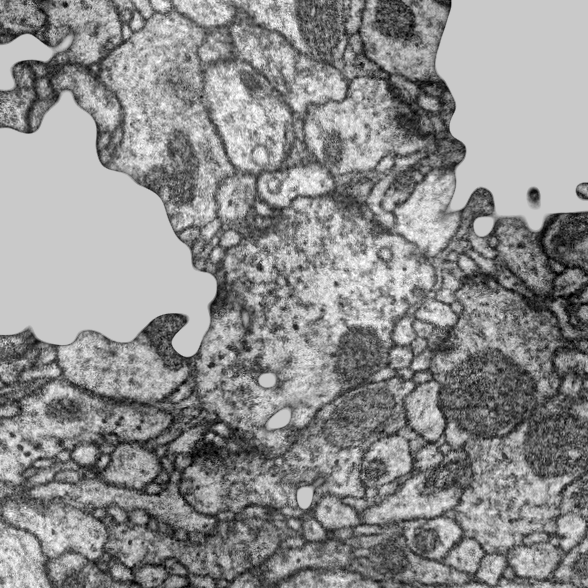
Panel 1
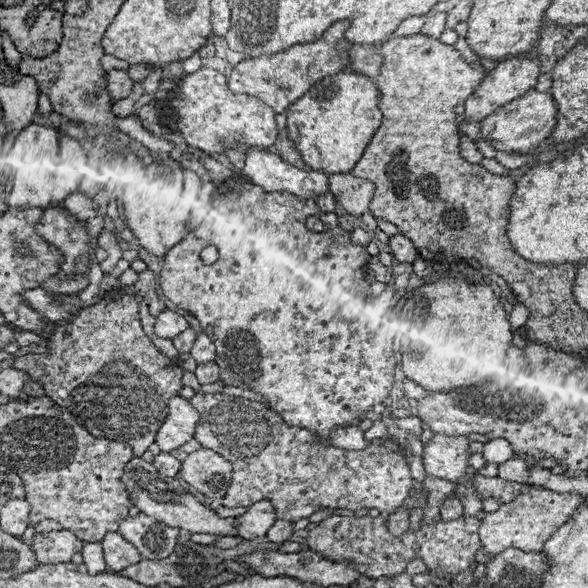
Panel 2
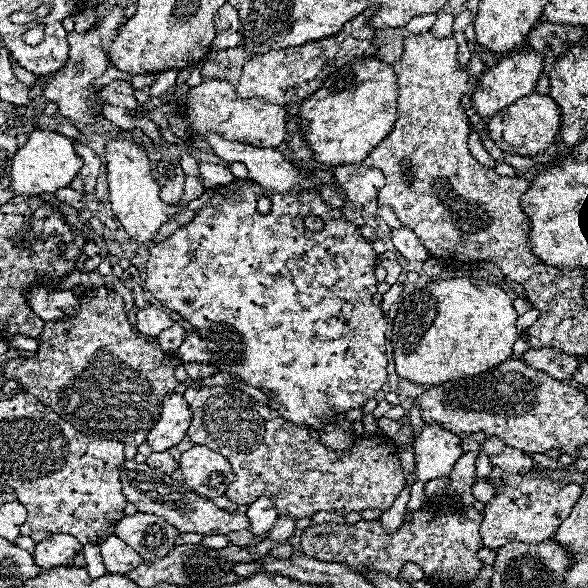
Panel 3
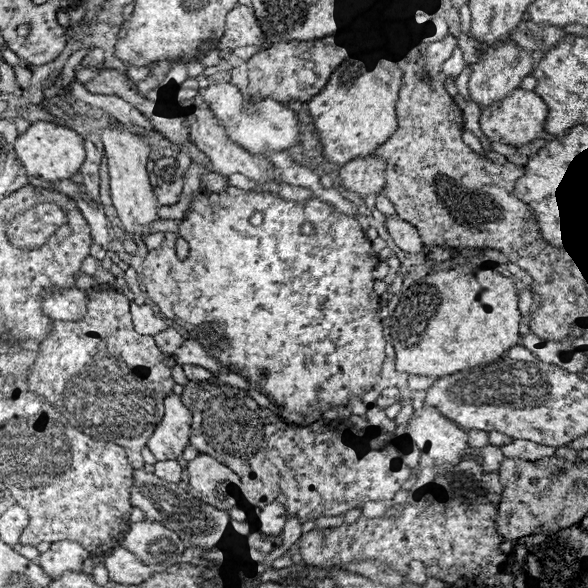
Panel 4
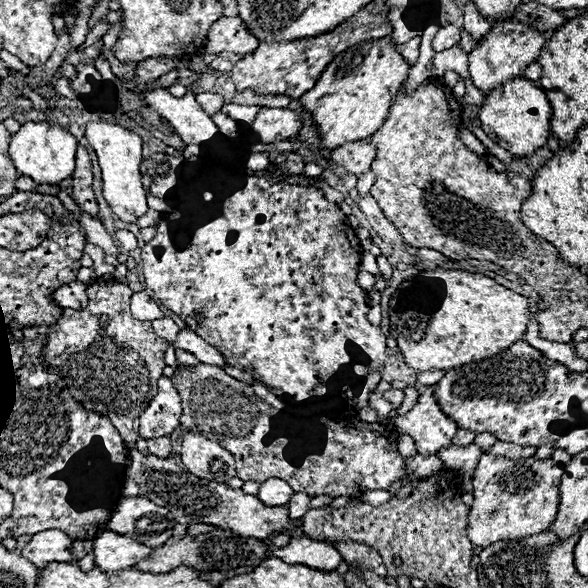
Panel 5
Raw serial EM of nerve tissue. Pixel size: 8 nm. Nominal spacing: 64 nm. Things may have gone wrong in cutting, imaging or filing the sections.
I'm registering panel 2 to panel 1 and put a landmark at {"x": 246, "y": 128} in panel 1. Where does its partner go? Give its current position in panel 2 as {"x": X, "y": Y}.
{"x": 334, "y": 138}

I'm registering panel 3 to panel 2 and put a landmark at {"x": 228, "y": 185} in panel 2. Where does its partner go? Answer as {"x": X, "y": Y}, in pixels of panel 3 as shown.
{"x": 228, "y": 191}

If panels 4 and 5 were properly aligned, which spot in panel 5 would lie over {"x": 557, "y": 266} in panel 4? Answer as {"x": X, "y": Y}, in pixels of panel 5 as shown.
{"x": 567, "y": 286}

